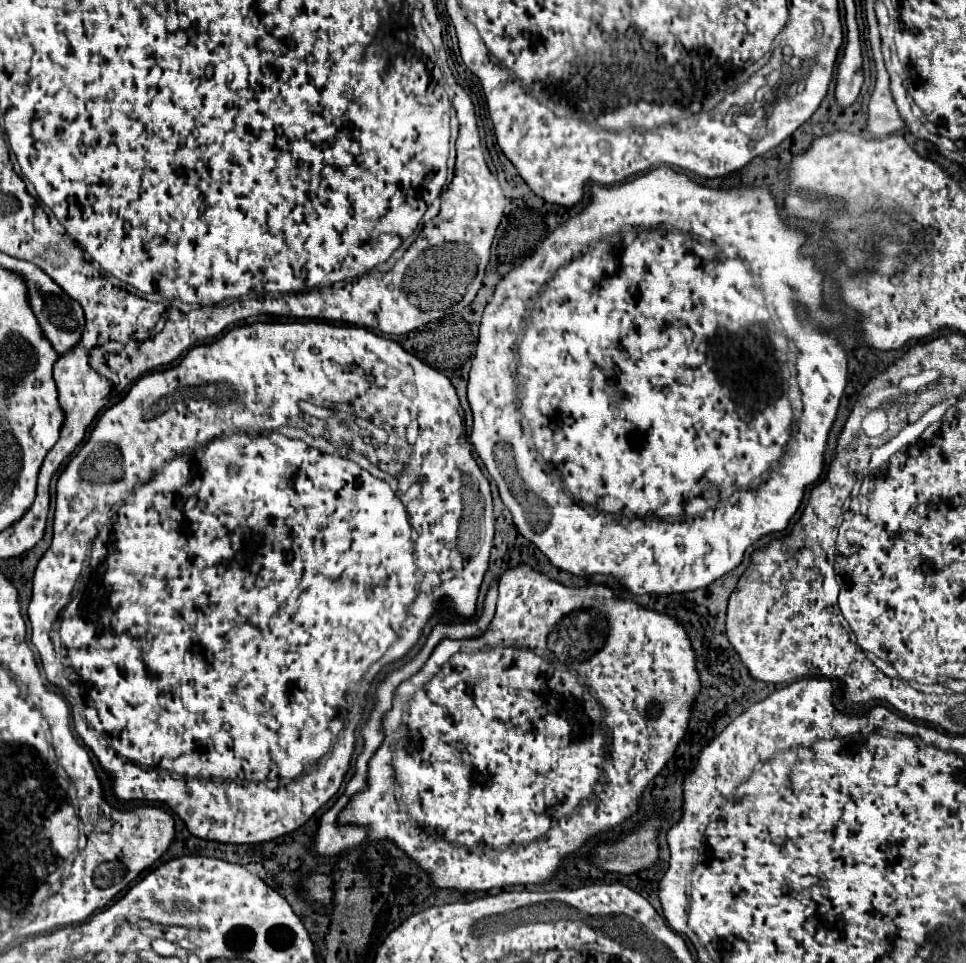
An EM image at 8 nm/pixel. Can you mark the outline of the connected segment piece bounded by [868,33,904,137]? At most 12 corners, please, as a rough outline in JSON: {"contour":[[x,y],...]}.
{"contour":[[868,33],[876,85],[868,103],[868,131],[884,137],[900,131],[880,35]]}

